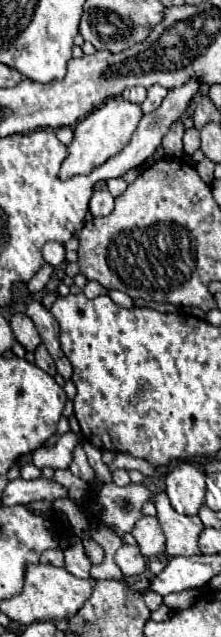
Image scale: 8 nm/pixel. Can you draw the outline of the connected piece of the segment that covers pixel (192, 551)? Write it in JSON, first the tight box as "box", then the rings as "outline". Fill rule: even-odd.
{"box":[156,493,202,555],"outline":[[[158,493],[156,499],[158,521],[166,533],[166,555],[202,555],[198,549],[198,537],[202,533],[202,521],[198,515],[180,515],[170,505],[166,493]]]}

